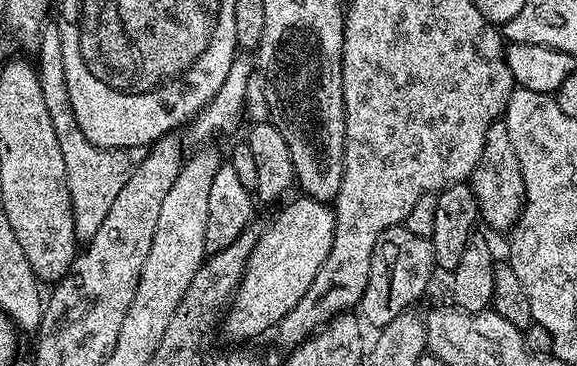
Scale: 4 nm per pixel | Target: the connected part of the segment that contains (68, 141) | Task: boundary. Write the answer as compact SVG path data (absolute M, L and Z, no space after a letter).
M48 21L41 26L40 63L38 74L42 93L46 97L46 109L50 109L50 121L54 121L54 133L58 133L58 145L62 148L62 158L66 161L66 185L70 185L70 205L74 209L74 233L77 240L87 241L98 233L106 213L110 213L118 193L130 181L134 159L123 147L99 147L82 133L72 112L68 90L66 89L66 69L62 65L62 33L59 22Z

